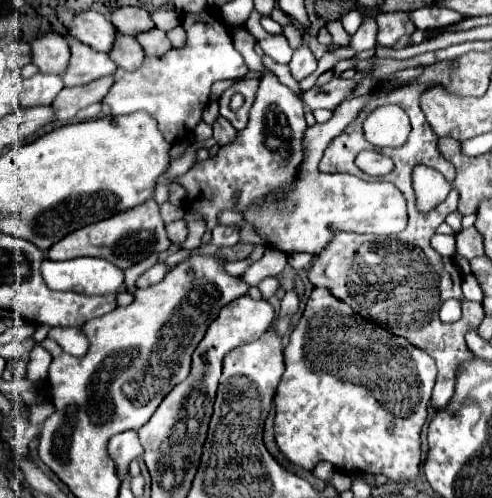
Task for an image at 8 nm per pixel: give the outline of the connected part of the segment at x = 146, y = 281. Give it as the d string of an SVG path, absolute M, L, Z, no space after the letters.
M160 261L160 263L156 263L154 267L150 267L146 273L142 273L142 279L138 279L136 285L142 287L142 289L144 289L144 287L150 287L150 285L158 283L158 281L166 275L166 271L168 271L168 269L166 269L166 263Z

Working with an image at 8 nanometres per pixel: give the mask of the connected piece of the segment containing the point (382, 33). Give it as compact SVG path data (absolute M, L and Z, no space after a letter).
M380 13L376 17L378 23L378 37L382 39L384 47L392 47L400 37L412 35L416 27L408 23L408 17L404 13Z

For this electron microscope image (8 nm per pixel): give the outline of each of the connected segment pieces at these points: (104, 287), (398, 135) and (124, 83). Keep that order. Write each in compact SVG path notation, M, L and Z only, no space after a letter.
M76 257L68 261L44 259L42 275L50 289L82 295L112 295L124 285L124 271L106 259Z
M384 105L368 115L363 130L367 141L375 147L396 149L404 145L410 135L410 121L398 105Z
M216 11L188 13L182 17L188 43L180 49L172 47L166 55L146 57L136 71L118 69L114 85L102 99L112 109L112 115L146 111L156 119L164 139L178 143L188 137L190 129L202 119L202 111L210 103L210 87L216 81L242 79L249 72L242 55L234 49L232 33Z

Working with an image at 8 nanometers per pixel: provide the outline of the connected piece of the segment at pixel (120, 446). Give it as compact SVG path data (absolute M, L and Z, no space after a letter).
M124 431L124 433L114 435L108 443L108 455L116 465L118 477L124 481L128 475L128 465L134 459L142 457L142 445L138 441L136 431Z

